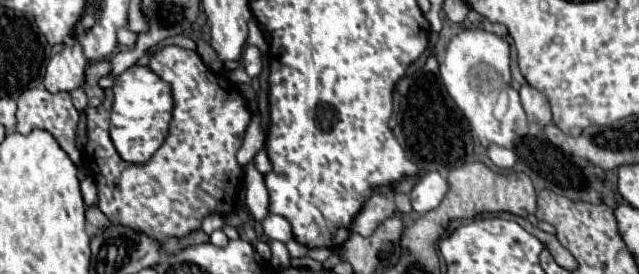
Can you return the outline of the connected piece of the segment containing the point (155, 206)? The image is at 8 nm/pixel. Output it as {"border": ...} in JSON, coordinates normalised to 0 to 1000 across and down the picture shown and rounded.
{"border":[[[258,168],[236,212],[233,248],[271,314],[274,401],[261,511],[224,606],[192,591],[171,504],[174,321],[164,321],[164,365],[152,394],[136,387],[130,321],[114,328],[111,358],[121,401],[136,409],[133,591],[149,642],[155,766],[174,818],[196,818],[252,883],[264,861],[286,869],[299,854],[315,832],[318,796],[327,781],[362,774],[368,657],[380,642],[368,562],[380,526],[393,409],[371,307],[365,321],[355,292],[336,277],[305,182]]]}

